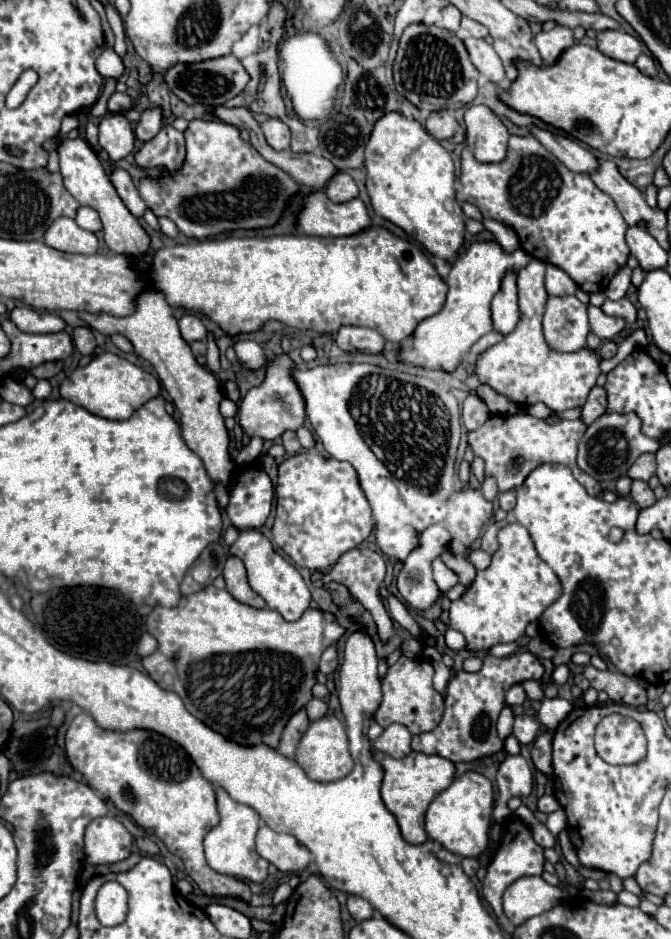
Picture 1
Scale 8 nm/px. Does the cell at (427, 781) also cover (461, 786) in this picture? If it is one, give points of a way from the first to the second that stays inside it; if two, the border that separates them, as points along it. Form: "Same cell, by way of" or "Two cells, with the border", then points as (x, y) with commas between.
Two cells, with the border (428, 839), (424, 827), (425, 812), (429, 804), (451, 785), (456, 775)

